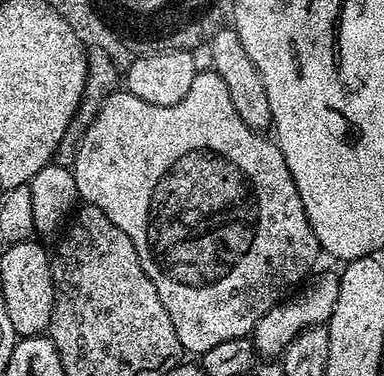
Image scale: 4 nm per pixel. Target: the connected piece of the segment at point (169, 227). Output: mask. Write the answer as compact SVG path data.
M200 70L196 78L192 78L188 94L184 94L184 98L176 102L176 106L152 106L152 102L144 102L144 98L136 98L125 90L111 93L93 113L79 143L72 167L79 197L86 204L104 210L104 214L108 214L108 218L112 218L112 222L120 226L120 230L124 230L128 238L132 238L140 266L144 266L144 274L152 278L152 286L156 286L156 294L160 294L160 302L164 310L168 310L168 318L172 318L176 338L180 338L180 346L187 353L201 354L212 350L212 346L219 342L228 342L228 338L250 336L259 318L272 310L287 293L297 289L315 271L314 263L320 257L320 249L316 234L308 222L308 214L304 214L300 190L296 190L296 182L292 182L292 174L288 174L288 162L284 162L284 154L277 143L270 138L265 140L266 138L263 133L252 131L244 124L240 114L236 114L236 106L232 106L232 98L228 98L228 86L220 82L218 75L212 70Z

